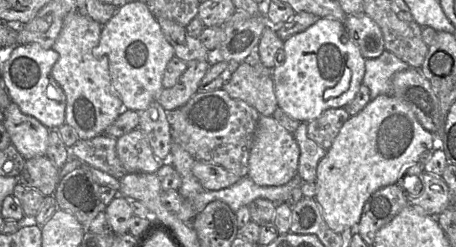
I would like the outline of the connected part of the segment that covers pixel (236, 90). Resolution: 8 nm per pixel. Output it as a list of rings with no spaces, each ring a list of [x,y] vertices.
[[[243,62],[236,67],[230,81],[222,89],[231,98],[254,107],[260,116],[272,116],[278,108],[272,71],[261,64]]]

